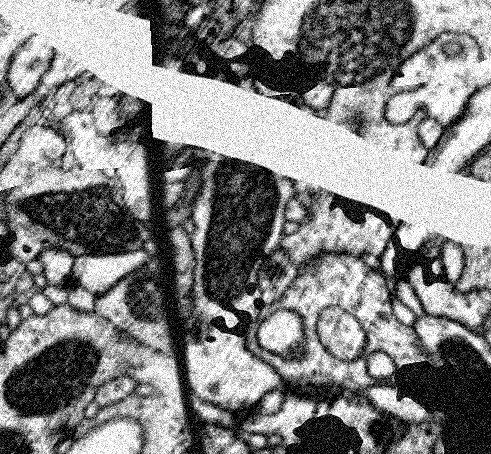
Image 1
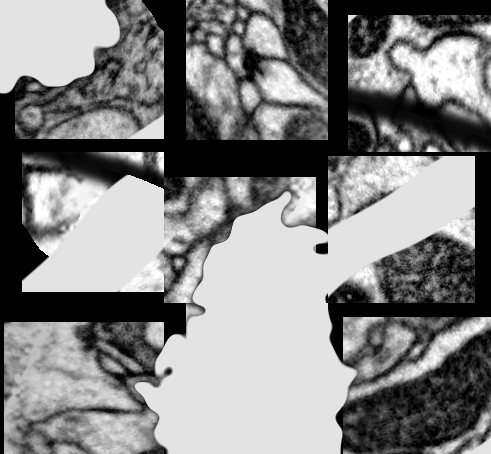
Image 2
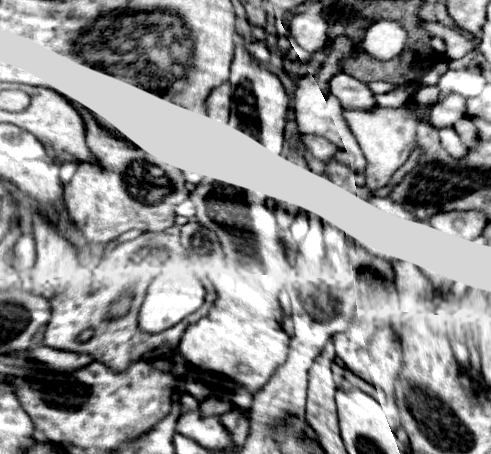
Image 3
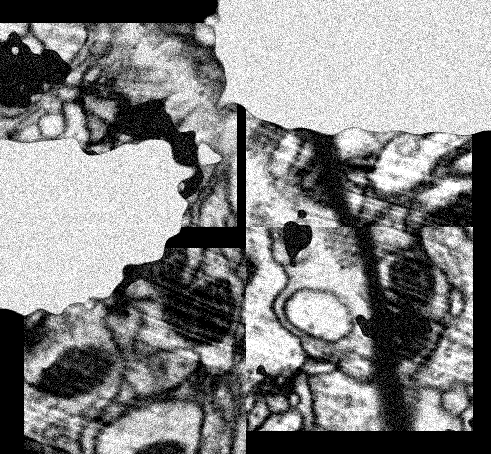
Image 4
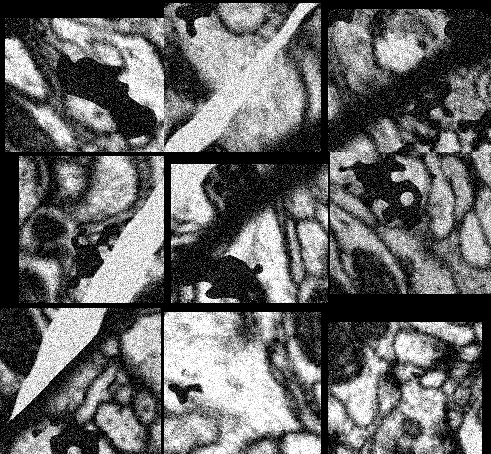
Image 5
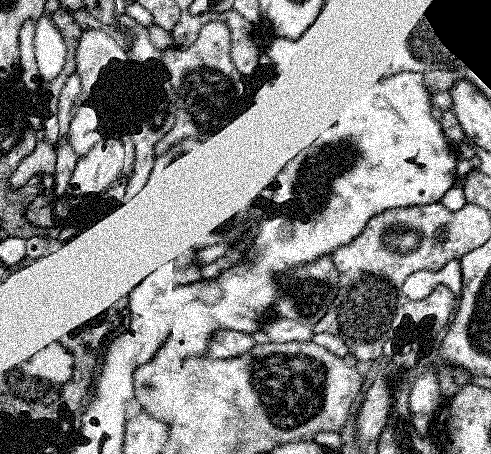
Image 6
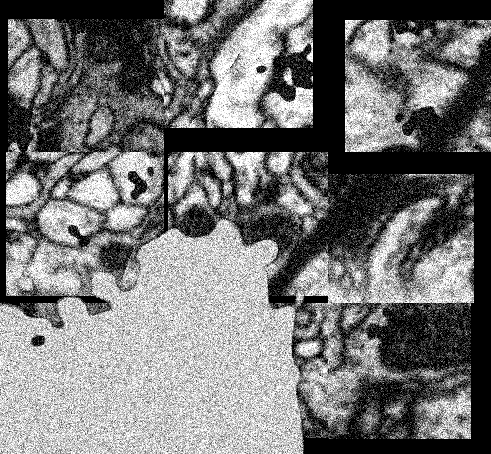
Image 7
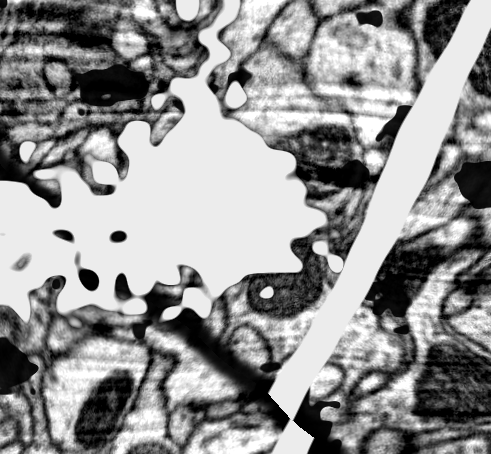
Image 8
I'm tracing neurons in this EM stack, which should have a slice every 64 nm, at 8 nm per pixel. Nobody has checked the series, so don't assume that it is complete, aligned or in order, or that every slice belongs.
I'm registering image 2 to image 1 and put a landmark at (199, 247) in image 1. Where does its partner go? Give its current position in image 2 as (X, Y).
(393, 379)

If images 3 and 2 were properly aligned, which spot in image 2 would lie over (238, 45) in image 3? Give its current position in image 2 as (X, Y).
(50, 125)

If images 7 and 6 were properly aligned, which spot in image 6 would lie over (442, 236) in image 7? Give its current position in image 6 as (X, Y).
(452, 421)

